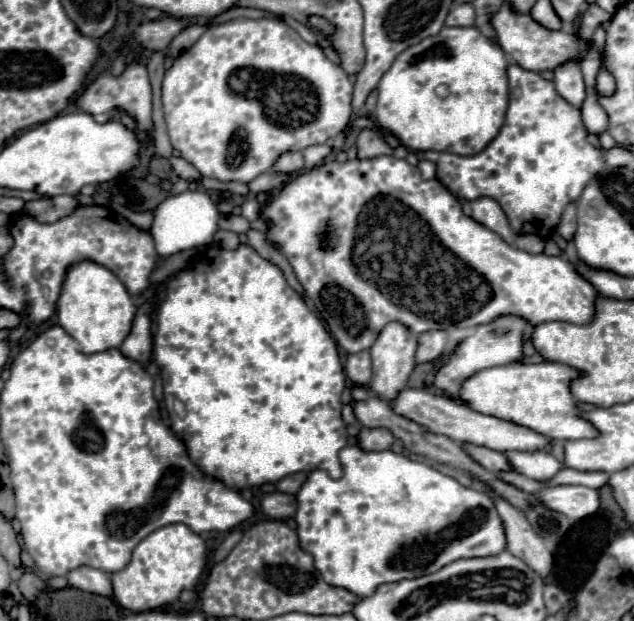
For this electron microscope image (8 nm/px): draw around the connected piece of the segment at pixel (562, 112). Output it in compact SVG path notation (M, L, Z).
M511 64L507 68L509 78L509 108L505 116L505 124L499 134L489 142L489 146L475 156L457 156L449 152L427 150L423 154L425 160L433 160L437 166L437 180L449 190L455 192L461 200L477 200L477 198L493 198L505 212L511 228L517 234L535 234L545 240L555 232L561 214L569 202L577 202L583 188L605 168L603 152L593 148L587 142L587 130L581 122L581 112L571 108L567 100L563 100L555 84L541 78L537 72L529 72L519 68L519 64Z

